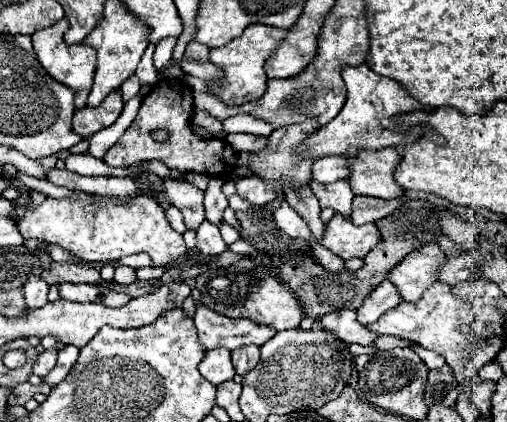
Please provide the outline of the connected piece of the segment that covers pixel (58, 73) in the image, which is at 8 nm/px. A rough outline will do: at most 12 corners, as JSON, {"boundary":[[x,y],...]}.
{"boundary":[[68,19],[36,31],[42,67],[86,105],[96,51],[66,45]]}

